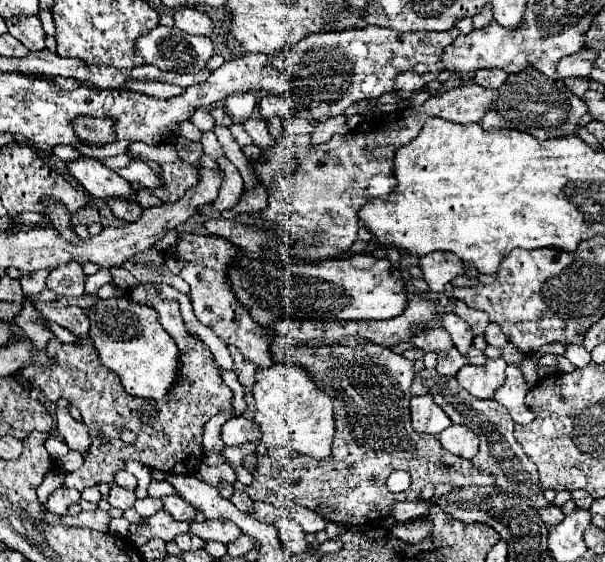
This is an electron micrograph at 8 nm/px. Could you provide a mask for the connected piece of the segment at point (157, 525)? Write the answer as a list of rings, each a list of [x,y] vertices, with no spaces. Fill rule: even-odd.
[[[157,512],[151,518],[145,518],[143,524],[131,524],[129,532],[133,536],[145,536],[145,538],[161,538],[165,542],[173,540],[179,534],[187,534],[189,532],[191,522],[179,522],[175,518],[171,518],[171,514],[167,512]]]

